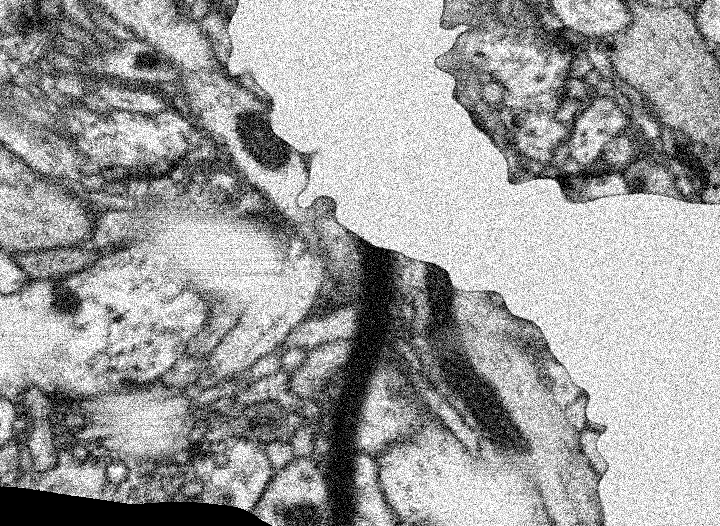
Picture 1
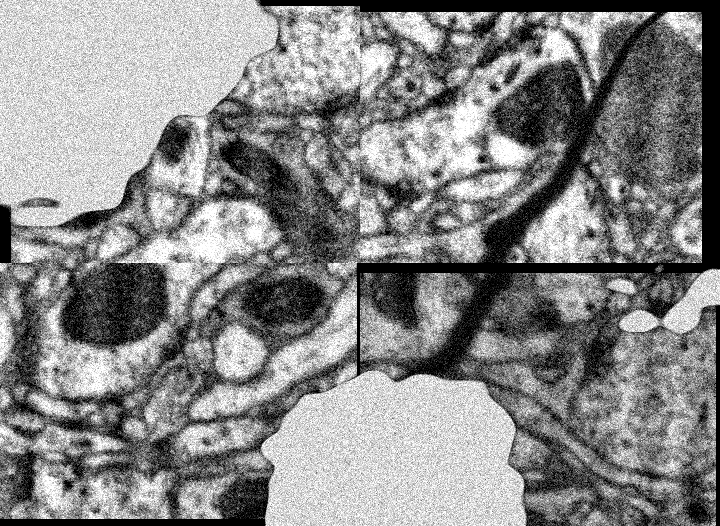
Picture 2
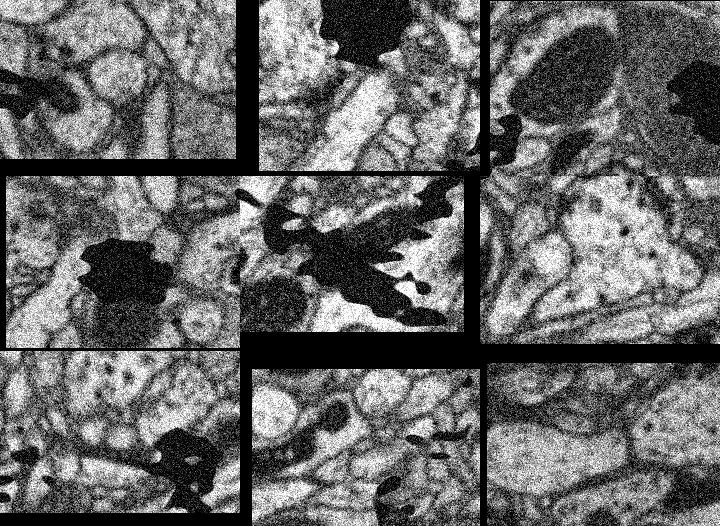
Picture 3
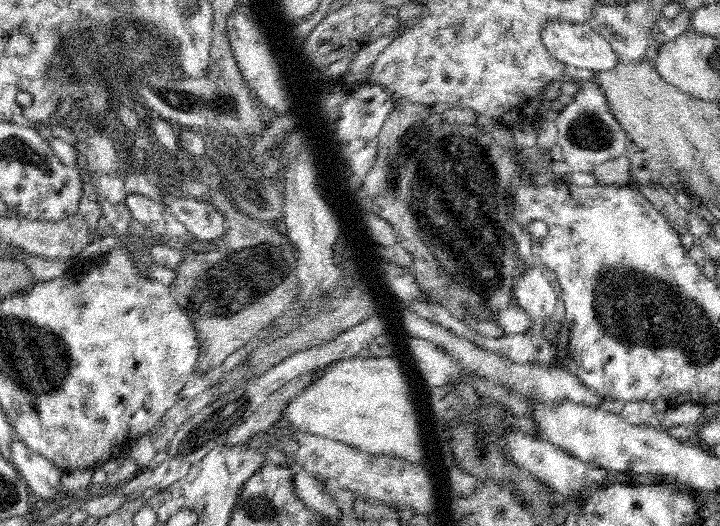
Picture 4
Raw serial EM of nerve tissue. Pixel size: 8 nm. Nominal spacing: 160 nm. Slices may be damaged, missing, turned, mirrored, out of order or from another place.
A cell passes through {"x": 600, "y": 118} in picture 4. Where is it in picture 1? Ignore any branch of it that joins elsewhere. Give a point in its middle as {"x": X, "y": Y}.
{"x": 602, "y": 122}

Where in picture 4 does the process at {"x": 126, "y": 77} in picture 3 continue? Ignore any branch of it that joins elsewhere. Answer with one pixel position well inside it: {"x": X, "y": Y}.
{"x": 581, "y": 46}

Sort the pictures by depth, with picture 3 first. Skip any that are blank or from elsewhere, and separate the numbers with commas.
3, 2, 4, 1

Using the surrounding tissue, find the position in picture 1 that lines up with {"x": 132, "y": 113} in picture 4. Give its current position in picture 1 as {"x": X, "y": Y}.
{"x": 138, "y": 89}

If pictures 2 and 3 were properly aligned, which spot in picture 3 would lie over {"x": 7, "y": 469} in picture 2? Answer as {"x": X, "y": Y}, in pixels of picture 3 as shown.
{"x": 34, "y": 505}

